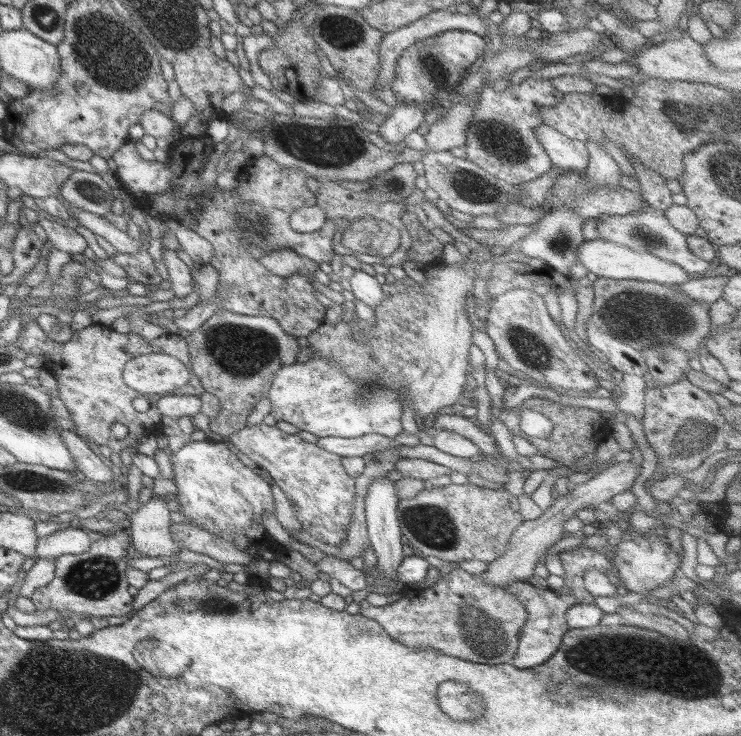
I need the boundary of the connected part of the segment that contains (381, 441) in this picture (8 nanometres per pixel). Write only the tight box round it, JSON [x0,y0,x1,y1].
[316,433,393,457]

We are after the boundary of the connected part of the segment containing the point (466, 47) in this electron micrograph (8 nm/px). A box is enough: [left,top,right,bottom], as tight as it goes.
[391,30,485,111]

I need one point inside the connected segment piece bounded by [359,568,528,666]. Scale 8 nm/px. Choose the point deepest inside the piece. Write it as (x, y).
(461, 615)

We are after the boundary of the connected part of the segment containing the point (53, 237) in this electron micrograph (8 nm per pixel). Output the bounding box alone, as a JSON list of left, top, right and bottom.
[37,217,87,257]

